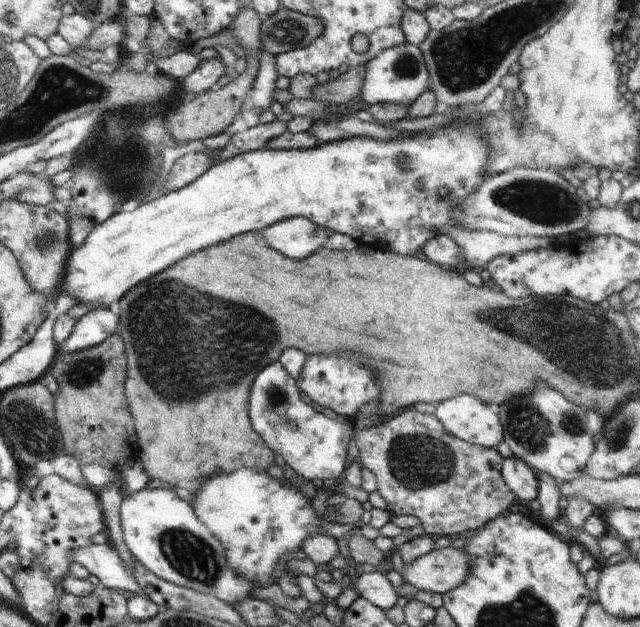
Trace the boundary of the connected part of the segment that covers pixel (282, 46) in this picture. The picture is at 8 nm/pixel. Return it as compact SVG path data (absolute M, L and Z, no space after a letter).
M280 8L261 22L261 49L277 57L292 49L306 48L323 30L321 18Z

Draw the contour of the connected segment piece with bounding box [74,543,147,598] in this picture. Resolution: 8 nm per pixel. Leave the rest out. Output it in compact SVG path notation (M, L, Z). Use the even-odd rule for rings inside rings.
M94 543L88 548L78 548L74 552L74 562L82 564L89 574L94 574L100 580L101 586L124 591L127 595L147 598L133 573L124 568L118 552L109 543Z

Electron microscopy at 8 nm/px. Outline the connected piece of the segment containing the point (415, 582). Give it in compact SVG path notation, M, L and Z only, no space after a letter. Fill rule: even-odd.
M446 547L402 566L402 578L419 590L444 594L466 582L472 568L472 556L466 550Z

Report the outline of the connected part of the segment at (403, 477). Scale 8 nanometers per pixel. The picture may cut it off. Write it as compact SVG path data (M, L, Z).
M406 407L382 424L365 426L356 433L359 460L376 476L377 490L387 504L387 511L394 516L410 514L420 520L425 532L432 538L478 531L490 520L500 516L517 496L506 486L501 473L503 457L494 448L484 448L460 440L446 432L435 417Z

